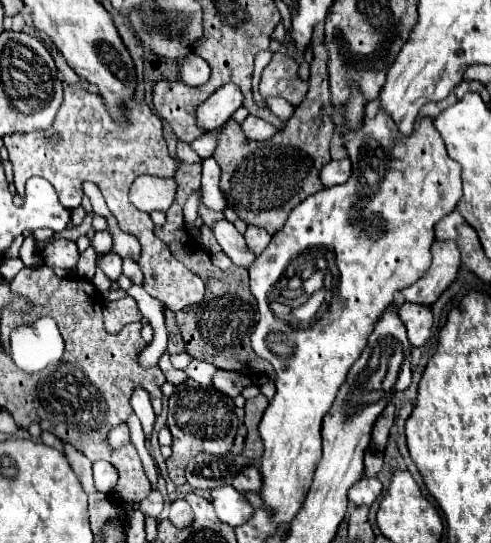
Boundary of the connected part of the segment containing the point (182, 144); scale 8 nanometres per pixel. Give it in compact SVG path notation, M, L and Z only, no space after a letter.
M178 141L178 159L186 161L186 163L200 163L202 159L190 149L190 145L186 141Z

